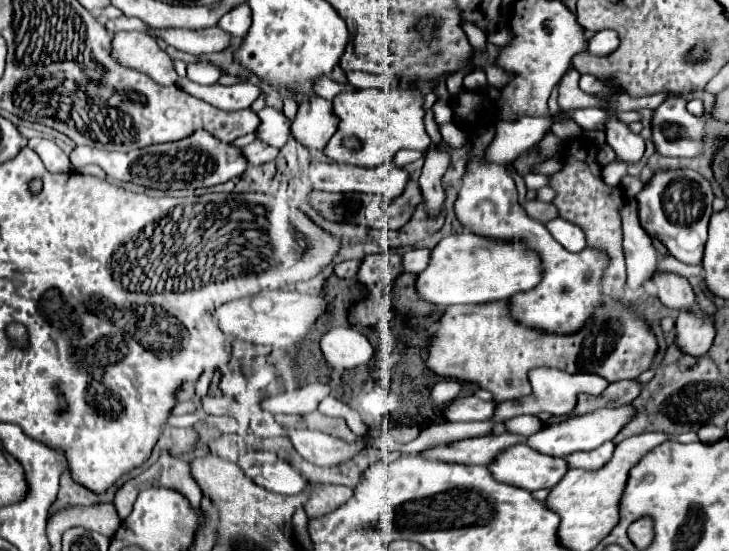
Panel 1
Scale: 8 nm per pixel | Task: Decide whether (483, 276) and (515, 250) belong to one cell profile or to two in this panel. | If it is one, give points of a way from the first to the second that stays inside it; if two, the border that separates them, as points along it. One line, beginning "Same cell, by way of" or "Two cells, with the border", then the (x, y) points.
Same cell, by way of (500, 262)

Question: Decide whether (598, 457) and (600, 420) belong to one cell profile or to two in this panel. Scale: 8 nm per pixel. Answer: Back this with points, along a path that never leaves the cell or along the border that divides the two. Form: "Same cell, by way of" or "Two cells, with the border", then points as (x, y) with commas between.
Two cells, with the border (566, 458), (569, 455), (571, 455), (571, 453), (592, 451), (593, 449), (600, 447), (603, 443), (613, 440)

